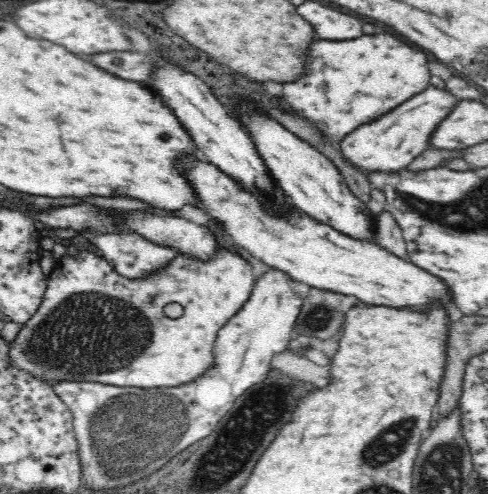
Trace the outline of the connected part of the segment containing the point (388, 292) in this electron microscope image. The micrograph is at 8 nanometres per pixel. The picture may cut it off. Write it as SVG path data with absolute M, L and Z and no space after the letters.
M191 163L189 167L189 177L191 183L195 183L205 211L211 213L216 224L222 224L225 233L231 235L233 242L237 246L250 251L255 257L258 257L266 263L267 266L273 266L276 270L283 272L293 278L295 281L301 281L309 287L340 293L341 295L356 298L360 305L375 305L375 307L389 307L389 309L404 309L413 313L427 313L431 309L442 307L447 313L455 307L453 302L453 292L449 284L439 277L420 269L407 258L401 258L385 250L377 244L357 241L351 237L335 231L330 226L321 224L316 220L311 220L305 213L294 207L291 218L273 218L271 211L267 210L263 204L257 203L251 195L243 193L239 185L235 185L229 177L225 177L221 171L217 171L209 163Z

